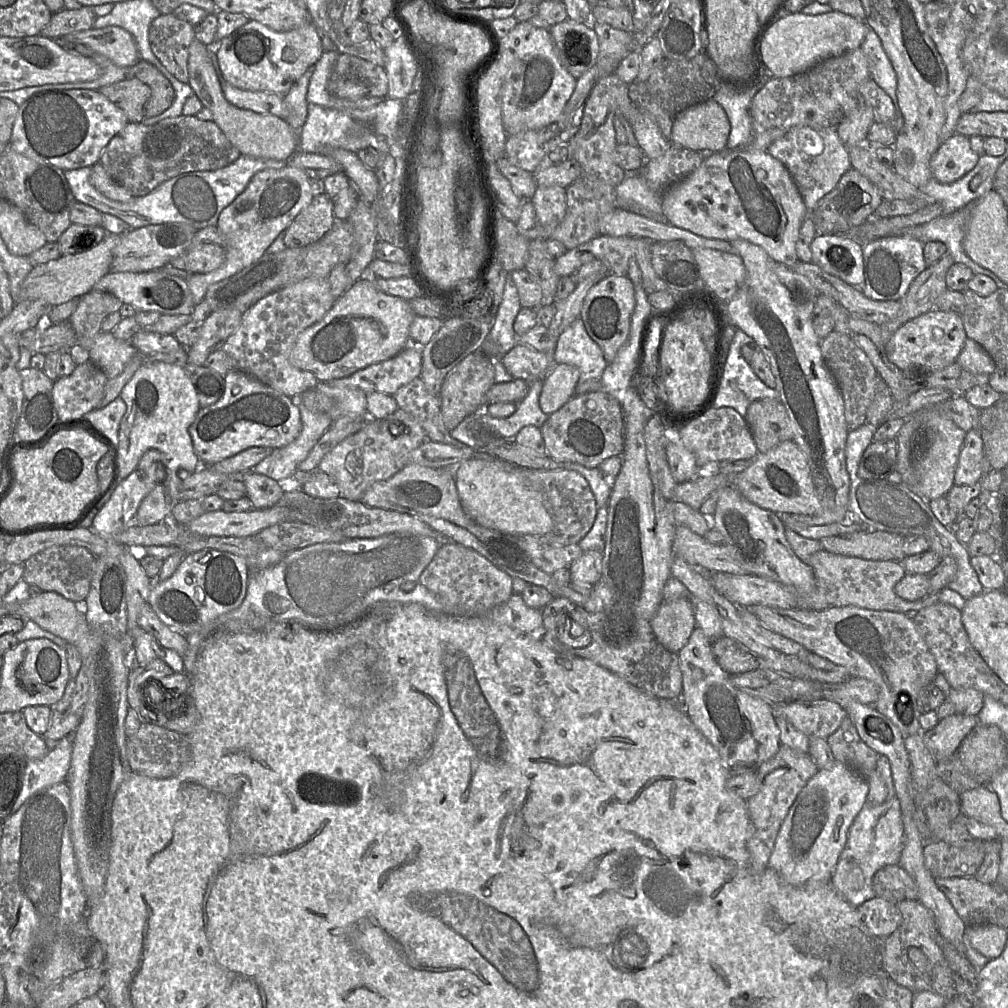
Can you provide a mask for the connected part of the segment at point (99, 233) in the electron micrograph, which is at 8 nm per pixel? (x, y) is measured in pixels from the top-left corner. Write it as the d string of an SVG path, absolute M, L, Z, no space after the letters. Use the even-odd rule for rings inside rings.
M71 223L57 241L62 256L78 254L97 246L106 236L102 226L84 226Z

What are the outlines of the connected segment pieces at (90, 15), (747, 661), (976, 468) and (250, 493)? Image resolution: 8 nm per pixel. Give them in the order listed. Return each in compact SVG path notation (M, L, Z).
M82 6L78 10L68 10L64 7L52 14L51 20L40 35L58 40L70 33L94 29L96 18L93 7Z
M724 635L712 642L711 650L719 666L730 675L748 673L761 663L743 644Z
M968 431L959 455L954 485L973 485L980 482L984 476L984 459L985 447L980 431Z
M252 470L244 472L242 482L246 487L246 497L252 502L255 509L273 507L284 494L276 480Z

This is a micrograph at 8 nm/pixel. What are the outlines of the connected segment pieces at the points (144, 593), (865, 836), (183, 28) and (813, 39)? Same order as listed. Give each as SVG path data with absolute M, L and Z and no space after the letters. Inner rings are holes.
M122 545L122 547L124 550L119 560L126 574L127 627L133 649L131 631L139 627L138 616L141 608L148 605L153 580L147 577L139 560L131 554L128 546Z
M879 755L873 776L879 772L888 791L884 802L871 805L867 802L852 822L845 845L839 855L830 882L834 889L853 907L875 897L872 878L876 871L886 865L899 862L904 844L904 828L901 817L900 802L895 794L889 760Z
M174 13L161 14L149 28L153 54L182 83L189 82L189 47L194 38L194 26L179 19Z
M839 11L819 15L796 12L773 23L766 31L760 47L762 60L773 77L790 77L823 60L860 48L868 28L865 21L858 21Z

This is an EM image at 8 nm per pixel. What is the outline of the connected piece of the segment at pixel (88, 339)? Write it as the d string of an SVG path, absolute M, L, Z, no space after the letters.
M94 291L78 298L78 305L69 318L75 330L76 344L90 350L94 338L101 331L103 320L111 313L118 312L123 302L113 294Z

